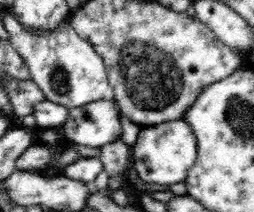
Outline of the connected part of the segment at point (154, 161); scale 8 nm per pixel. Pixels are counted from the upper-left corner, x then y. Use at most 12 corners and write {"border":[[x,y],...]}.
{"border":[[182,119],[141,126],[133,168],[150,186],[185,182],[197,157]]}

